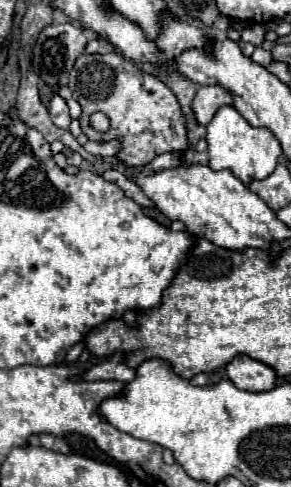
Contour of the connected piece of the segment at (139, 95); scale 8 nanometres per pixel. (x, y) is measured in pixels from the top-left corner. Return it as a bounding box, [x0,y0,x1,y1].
[68,51,188,169]

